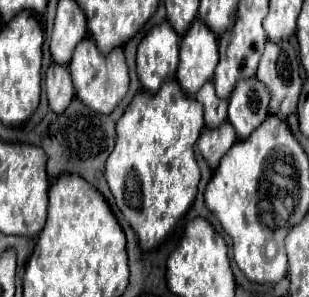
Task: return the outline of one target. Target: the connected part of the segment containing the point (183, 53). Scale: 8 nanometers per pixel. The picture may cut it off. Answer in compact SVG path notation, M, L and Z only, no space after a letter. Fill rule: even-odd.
M194 19L180 43L180 65L176 79L182 91L190 97L212 79L218 63L218 37L200 21Z

